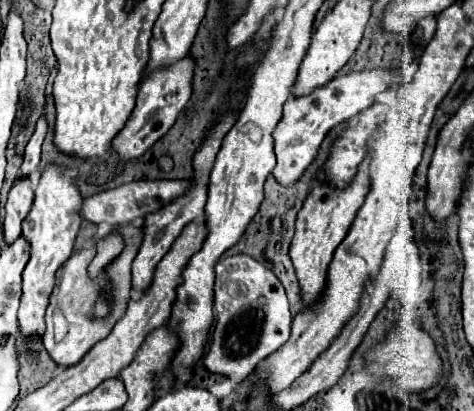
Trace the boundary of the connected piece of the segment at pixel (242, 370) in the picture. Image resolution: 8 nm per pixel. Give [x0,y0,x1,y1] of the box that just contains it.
[204,254,292,382]

